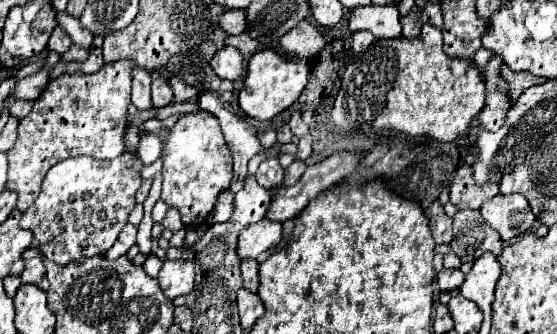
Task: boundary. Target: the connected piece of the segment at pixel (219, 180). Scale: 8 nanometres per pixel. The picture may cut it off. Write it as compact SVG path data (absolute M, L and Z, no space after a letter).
M206 111L188 113L170 129L162 151L162 175L162 199L180 211L182 223L186 227L204 223L218 195L226 191L232 181L232 155L214 115Z

